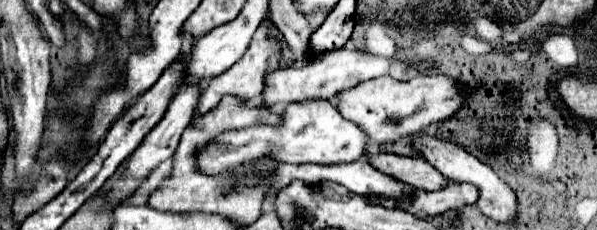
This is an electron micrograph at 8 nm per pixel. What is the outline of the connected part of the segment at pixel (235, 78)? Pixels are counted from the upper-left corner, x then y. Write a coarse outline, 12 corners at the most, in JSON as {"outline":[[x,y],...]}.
{"outline":[[281,39],[251,41],[233,67],[205,85],[195,113],[227,93],[245,101],[263,95],[269,59]]}

